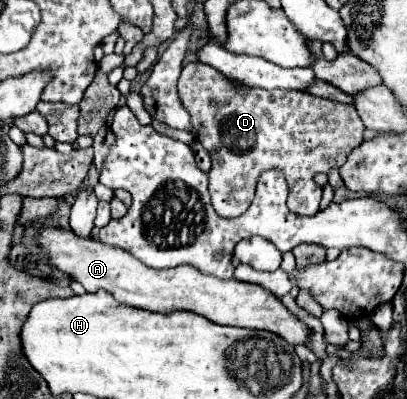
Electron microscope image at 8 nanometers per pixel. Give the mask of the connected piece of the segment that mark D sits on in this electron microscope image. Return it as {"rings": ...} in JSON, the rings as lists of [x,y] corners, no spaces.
{"rings":[[[189,62],[183,66],[179,78],[179,98],[185,110],[191,114],[193,134],[209,152],[213,166],[209,170],[209,192],[213,208],[219,216],[239,216],[243,214],[255,192],[257,176],[269,168],[281,168],[285,180],[289,184],[287,206],[295,214],[315,214],[319,210],[321,188],[313,182],[317,172],[329,172],[331,168],[339,168],[347,154],[363,142],[363,122],[357,110],[351,104],[333,102],[325,98],[317,98],[309,92],[301,94],[301,90],[261,90],[249,88],[243,84],[231,82],[225,74],[215,70],[209,64]]]}

